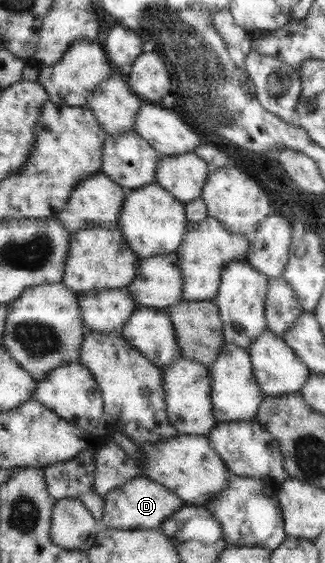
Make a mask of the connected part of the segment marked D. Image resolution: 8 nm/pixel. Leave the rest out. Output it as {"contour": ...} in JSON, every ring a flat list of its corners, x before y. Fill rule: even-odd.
{"contour":[[146,476,129,480,124,487,116,487,104,496,101,527,108,529,157,529,175,510,182,508,183,502,170,489,154,482]]}

